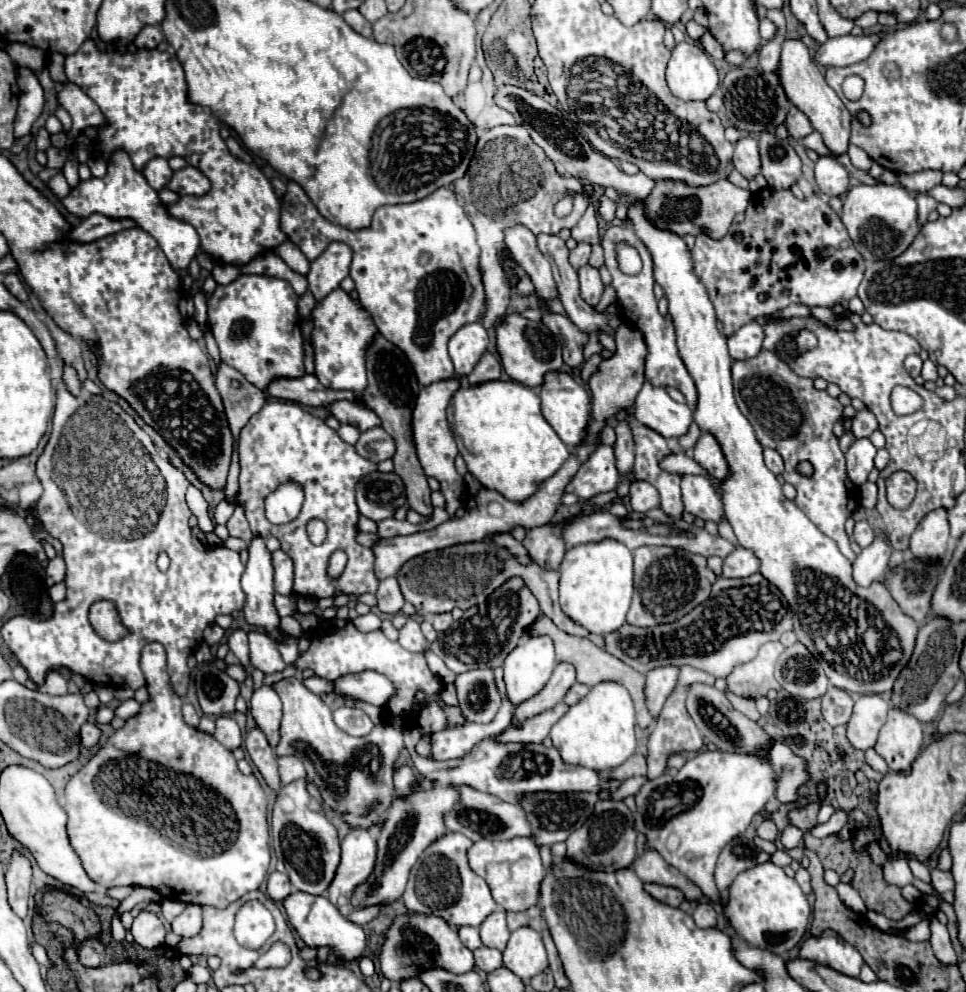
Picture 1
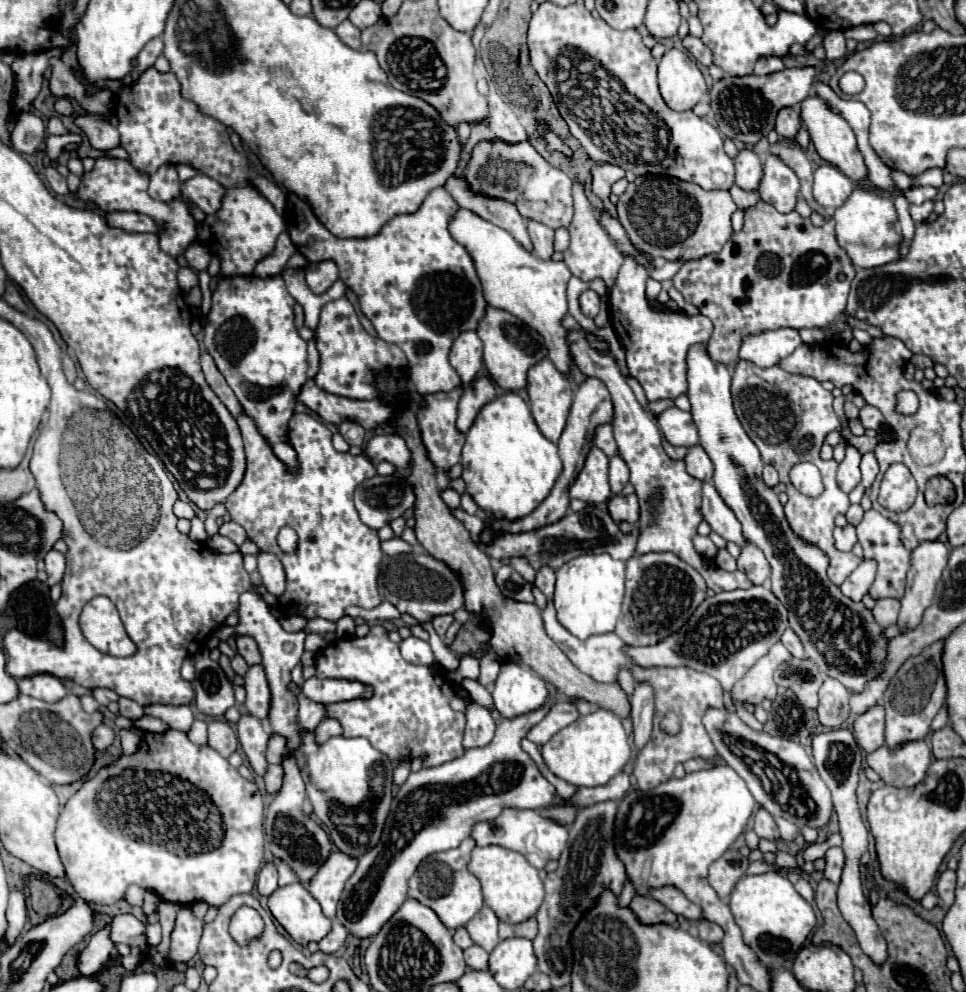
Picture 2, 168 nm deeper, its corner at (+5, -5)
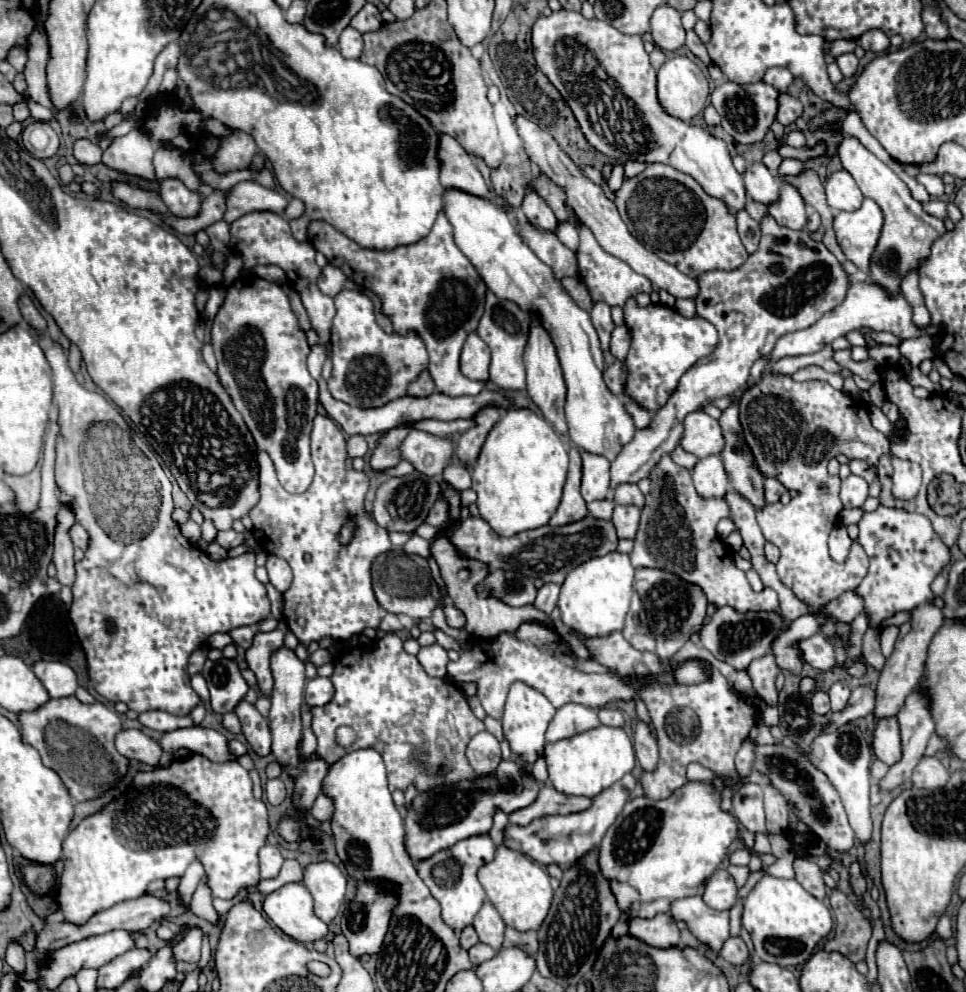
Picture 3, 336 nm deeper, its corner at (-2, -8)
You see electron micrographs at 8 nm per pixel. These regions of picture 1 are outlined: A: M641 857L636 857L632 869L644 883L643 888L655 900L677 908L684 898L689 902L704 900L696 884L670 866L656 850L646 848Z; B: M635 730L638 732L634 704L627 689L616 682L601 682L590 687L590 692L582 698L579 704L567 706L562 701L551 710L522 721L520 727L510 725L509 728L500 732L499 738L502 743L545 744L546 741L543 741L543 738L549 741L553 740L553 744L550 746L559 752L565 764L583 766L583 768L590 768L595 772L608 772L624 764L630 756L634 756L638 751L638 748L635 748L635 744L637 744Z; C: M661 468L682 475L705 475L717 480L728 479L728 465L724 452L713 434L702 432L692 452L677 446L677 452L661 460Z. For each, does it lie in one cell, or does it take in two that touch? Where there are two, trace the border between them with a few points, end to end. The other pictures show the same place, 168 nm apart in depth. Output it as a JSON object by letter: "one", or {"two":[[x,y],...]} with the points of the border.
{"A":{"two":[[644,883],[658,883],[675,887],[684,897]]},"B":{"two":[[570,706],[550,728],[548,738]]},"C":{"two":[[690,452],[691,457],[709,475]]}}

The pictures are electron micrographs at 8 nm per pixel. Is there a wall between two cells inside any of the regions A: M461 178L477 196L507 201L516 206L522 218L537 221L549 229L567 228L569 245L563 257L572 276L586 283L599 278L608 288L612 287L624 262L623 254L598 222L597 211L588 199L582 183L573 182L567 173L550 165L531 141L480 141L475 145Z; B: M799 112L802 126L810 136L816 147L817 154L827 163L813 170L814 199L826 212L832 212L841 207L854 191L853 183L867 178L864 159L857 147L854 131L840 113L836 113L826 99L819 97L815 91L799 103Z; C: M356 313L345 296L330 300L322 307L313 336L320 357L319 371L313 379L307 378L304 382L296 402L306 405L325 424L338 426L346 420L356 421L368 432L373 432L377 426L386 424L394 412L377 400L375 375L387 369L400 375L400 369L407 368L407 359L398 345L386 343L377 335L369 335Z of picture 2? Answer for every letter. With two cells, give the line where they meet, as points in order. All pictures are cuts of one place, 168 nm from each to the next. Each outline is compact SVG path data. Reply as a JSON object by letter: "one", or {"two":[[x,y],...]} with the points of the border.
{"A":{"two":[[573,182],[571,186],[573,217],[567,228]]},"B":{"two":[[826,163],[833,164],[853,182]]},"C":{"two":[[313,379],[318,387],[327,392],[359,399],[376,398]]}}

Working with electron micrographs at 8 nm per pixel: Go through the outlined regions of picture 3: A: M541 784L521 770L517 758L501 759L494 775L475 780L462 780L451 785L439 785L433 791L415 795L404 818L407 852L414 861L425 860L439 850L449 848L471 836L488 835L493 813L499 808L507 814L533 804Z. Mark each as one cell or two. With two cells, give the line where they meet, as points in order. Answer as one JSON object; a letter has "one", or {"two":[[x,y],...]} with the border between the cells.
{"A":"one"}

